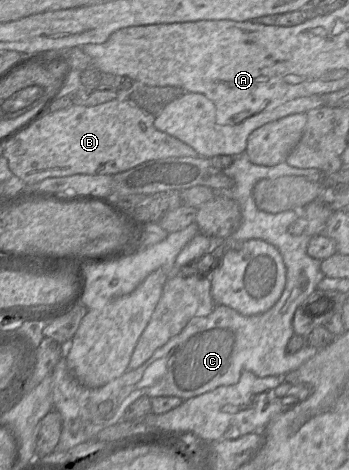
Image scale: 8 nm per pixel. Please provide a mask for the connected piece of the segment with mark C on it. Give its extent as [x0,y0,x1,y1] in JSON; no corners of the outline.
[53,152,325,452]

